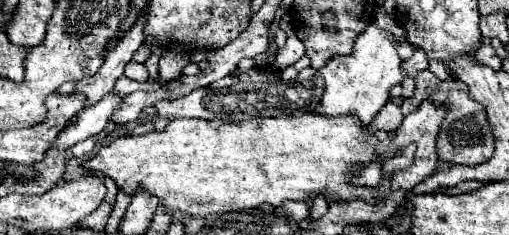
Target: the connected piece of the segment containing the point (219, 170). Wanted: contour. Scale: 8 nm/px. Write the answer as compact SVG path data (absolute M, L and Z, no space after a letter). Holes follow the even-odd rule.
M304 113L300 117L262 117L250 121L206 121L206 119L174 119L166 125L162 133L148 133L148 135L128 135L114 139L108 147L102 147L92 159L84 163L86 169L104 173L116 181L116 185L132 195L140 185L156 195L160 203L168 209L180 209L188 215L222 215L230 211L252 209L262 203L270 203L280 207L284 201L304 201L310 207L314 199L322 195L328 203L340 201L354 201L364 199L366 203L378 203L380 197L392 193L392 175L396 171L408 169L412 163L414 145L392 153L390 157L376 153L378 139L376 135L360 125L358 117L344 115L344 117L324 117L320 113ZM374 161L382 161L382 181L376 187L360 187L354 179L360 175L360 169L368 167Z

